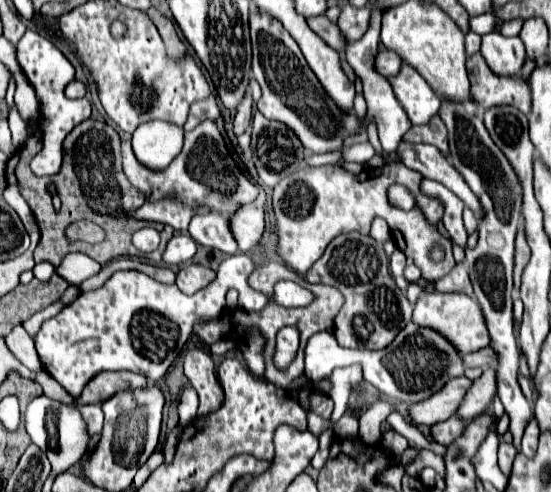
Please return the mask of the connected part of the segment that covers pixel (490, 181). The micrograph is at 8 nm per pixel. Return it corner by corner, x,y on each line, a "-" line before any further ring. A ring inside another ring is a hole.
442,102
440,118
446,122
448,140
450,140
450,160
454,168
464,176
470,190
480,198
484,206
484,218
480,222
480,238
474,248
466,248
466,264
470,270
470,280
474,294
484,310
486,326
490,330
492,348
498,354
498,398
504,404
506,414
510,416
510,432
514,436
514,446
520,446
526,422
534,418
534,412
524,398
518,384
518,346
512,328
512,268
514,268
514,238
522,212
522,184
514,174
514,168
504,158
502,150
492,142
488,130
480,116
476,116
464,104

